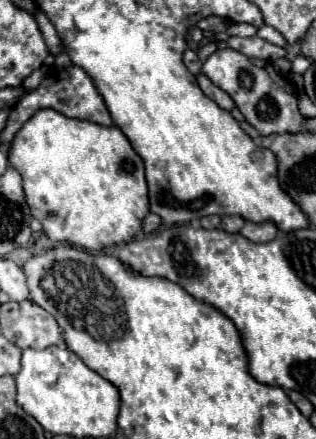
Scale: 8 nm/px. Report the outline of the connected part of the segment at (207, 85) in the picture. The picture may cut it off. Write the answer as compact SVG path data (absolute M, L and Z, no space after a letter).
M199 74L197 82L199 82L199 88L205 92L205 96L215 100L223 110L233 110L235 108L235 102L231 100L231 96L227 96L227 92L223 92L219 86L215 86L205 74Z

